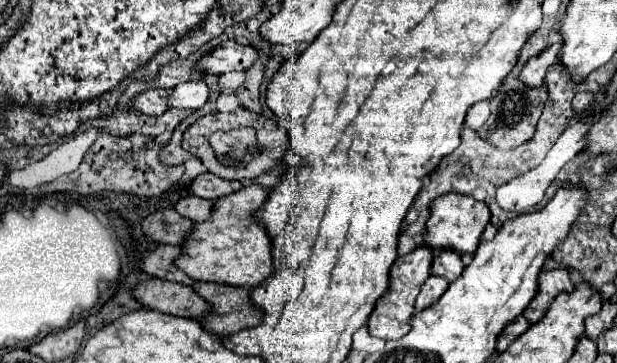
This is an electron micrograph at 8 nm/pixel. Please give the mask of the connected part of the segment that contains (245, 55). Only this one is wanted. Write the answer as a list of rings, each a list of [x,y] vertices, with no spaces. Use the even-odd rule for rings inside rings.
[[[223,41],[209,55],[205,55],[197,69],[203,73],[223,75],[229,71],[247,71],[259,59],[259,51],[253,45],[241,45],[237,41]]]

